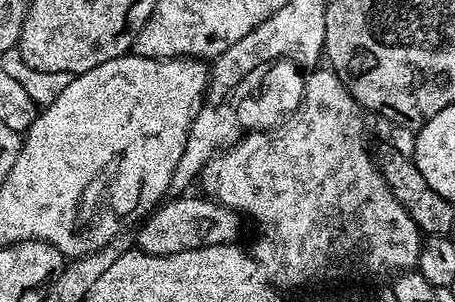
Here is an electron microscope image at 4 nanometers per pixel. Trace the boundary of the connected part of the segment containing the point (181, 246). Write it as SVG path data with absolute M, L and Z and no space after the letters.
M175 196L173 200L164 201L142 221L143 226L135 234L138 249L149 255L173 255L201 247L234 245L239 240L242 215L205 196L185 197L189 196Z

